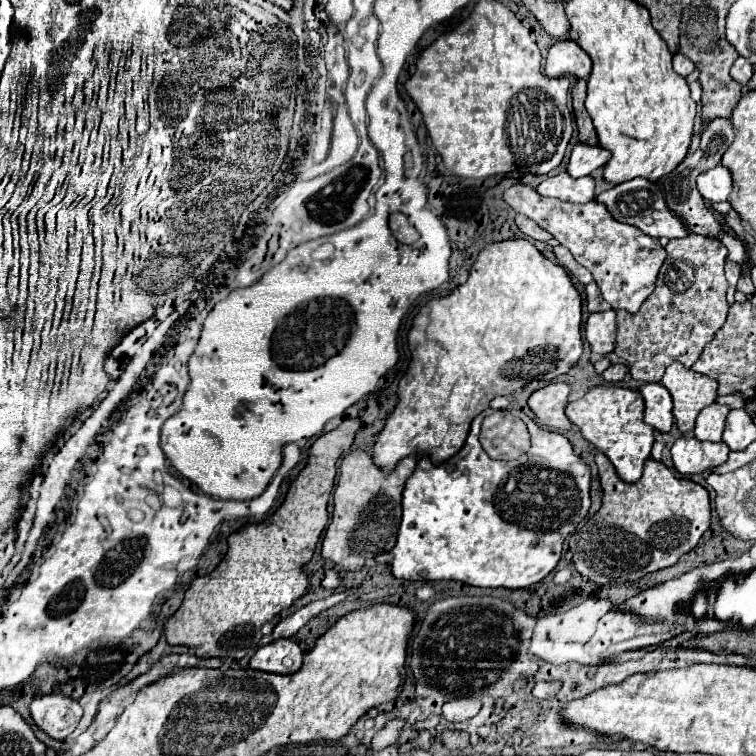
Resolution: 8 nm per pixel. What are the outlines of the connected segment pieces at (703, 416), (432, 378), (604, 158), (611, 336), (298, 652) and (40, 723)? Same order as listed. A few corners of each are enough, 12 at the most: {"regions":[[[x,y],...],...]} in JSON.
{"regions":[[[718,402],[696,418],[698,440],[720,442],[724,420],[732,410]],[[528,240],[486,246],[408,332],[372,446],[446,462],[492,398],[566,374],[582,300]],[[576,144],[568,162],[574,178],[606,166],[606,148]],[[616,312],[590,314],[584,334],[592,352],[616,346]],[[292,638],[258,648],[250,668],[274,674],[300,670],[304,650]],[[62,694],[38,696],[30,714],[40,730],[66,740],[82,708]]]}

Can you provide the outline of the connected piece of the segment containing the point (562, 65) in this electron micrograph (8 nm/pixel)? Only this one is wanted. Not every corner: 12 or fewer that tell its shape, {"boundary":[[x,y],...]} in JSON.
{"boundary":[[574,40],[548,50],[550,78],[572,74],[588,80],[590,56]]}

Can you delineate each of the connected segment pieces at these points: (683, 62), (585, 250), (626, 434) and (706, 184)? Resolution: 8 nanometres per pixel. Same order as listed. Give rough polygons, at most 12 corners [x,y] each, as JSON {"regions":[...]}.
{"regions":[[[674,54],[674,70],[680,76],[688,76],[694,64],[682,56]],[[512,186],[504,202],[592,272],[614,310],[638,312],[666,258],[598,200]],[[594,386],[568,420],[626,482],[654,444],[642,394]],[[724,166],[698,176],[708,202],[728,202],[732,176]]]}

